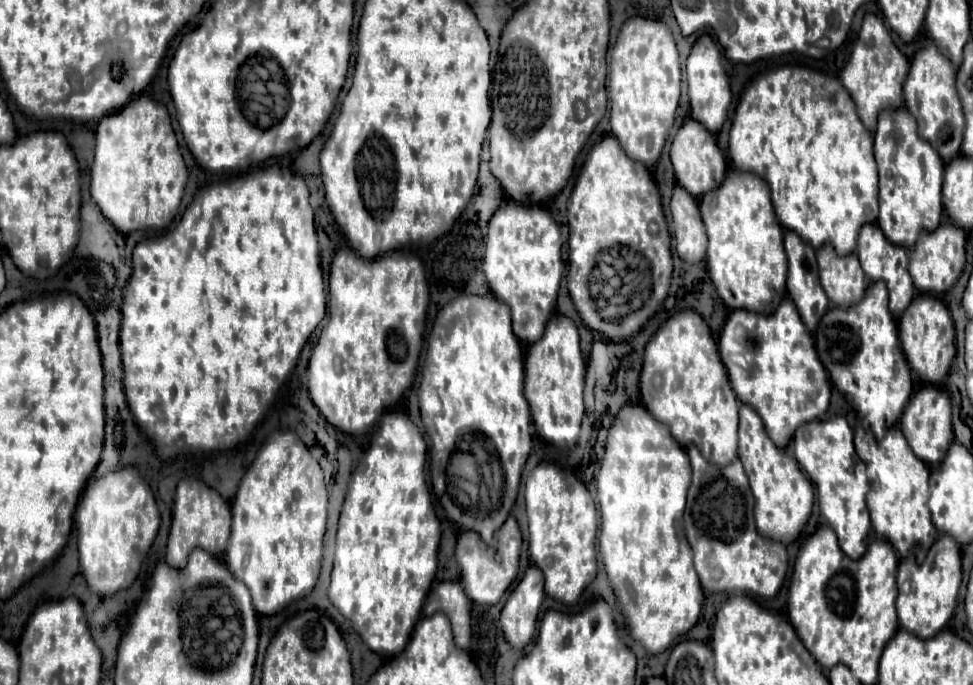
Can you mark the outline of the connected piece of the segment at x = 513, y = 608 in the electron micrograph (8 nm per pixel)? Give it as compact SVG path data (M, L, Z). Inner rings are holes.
M529 566L501 612L503 634L511 648L523 650L533 640L543 598L543 574L539 568Z

